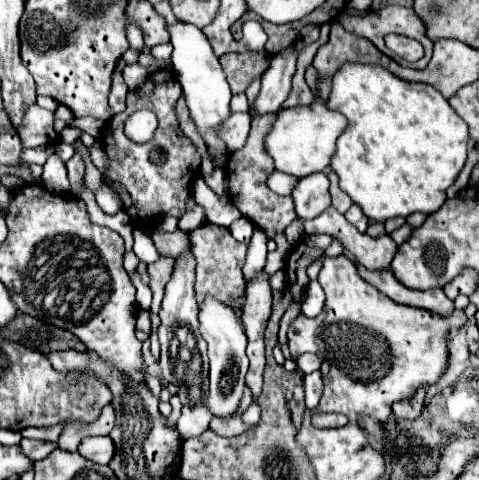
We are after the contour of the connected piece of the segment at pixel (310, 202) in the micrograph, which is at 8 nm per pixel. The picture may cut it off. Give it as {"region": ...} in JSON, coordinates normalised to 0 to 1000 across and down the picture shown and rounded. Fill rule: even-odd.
{"region":[[[651,360],[622,377],[610,398],[614,431],[626,456],[656,456],[689,427],[681,360]]]}

